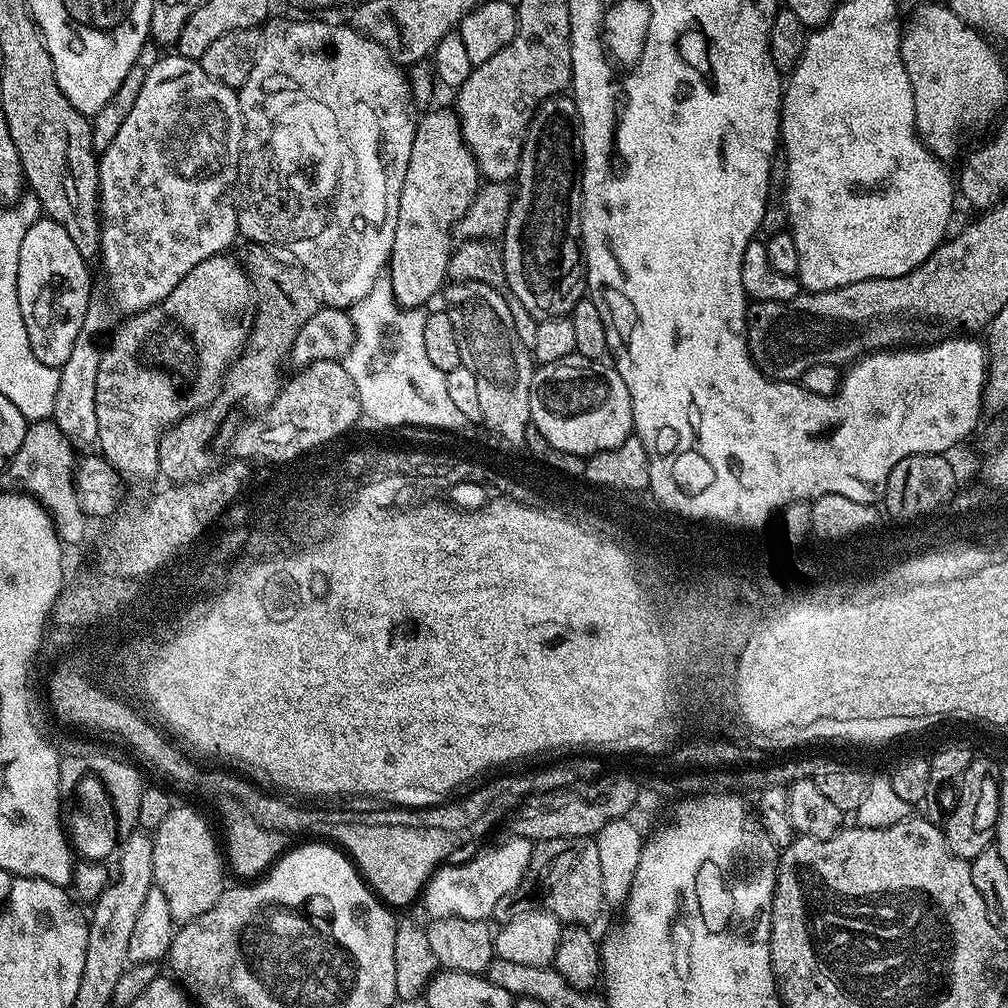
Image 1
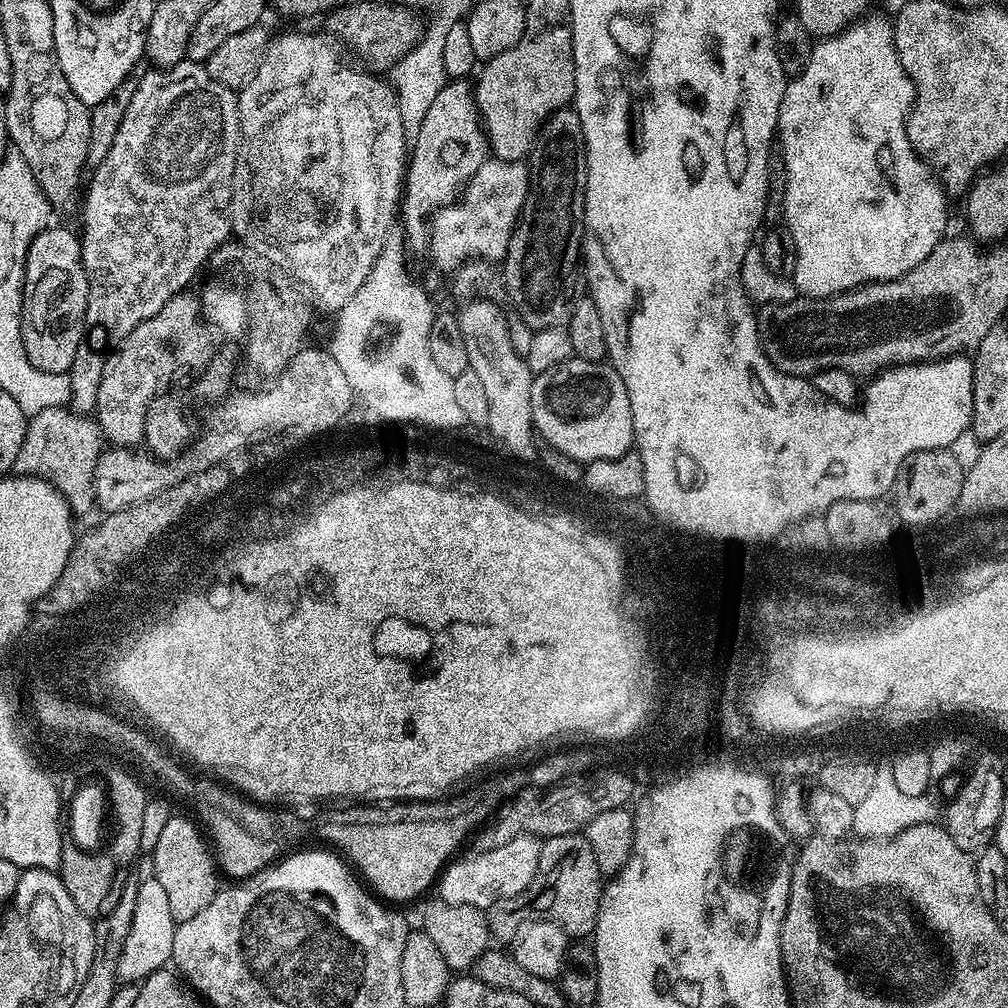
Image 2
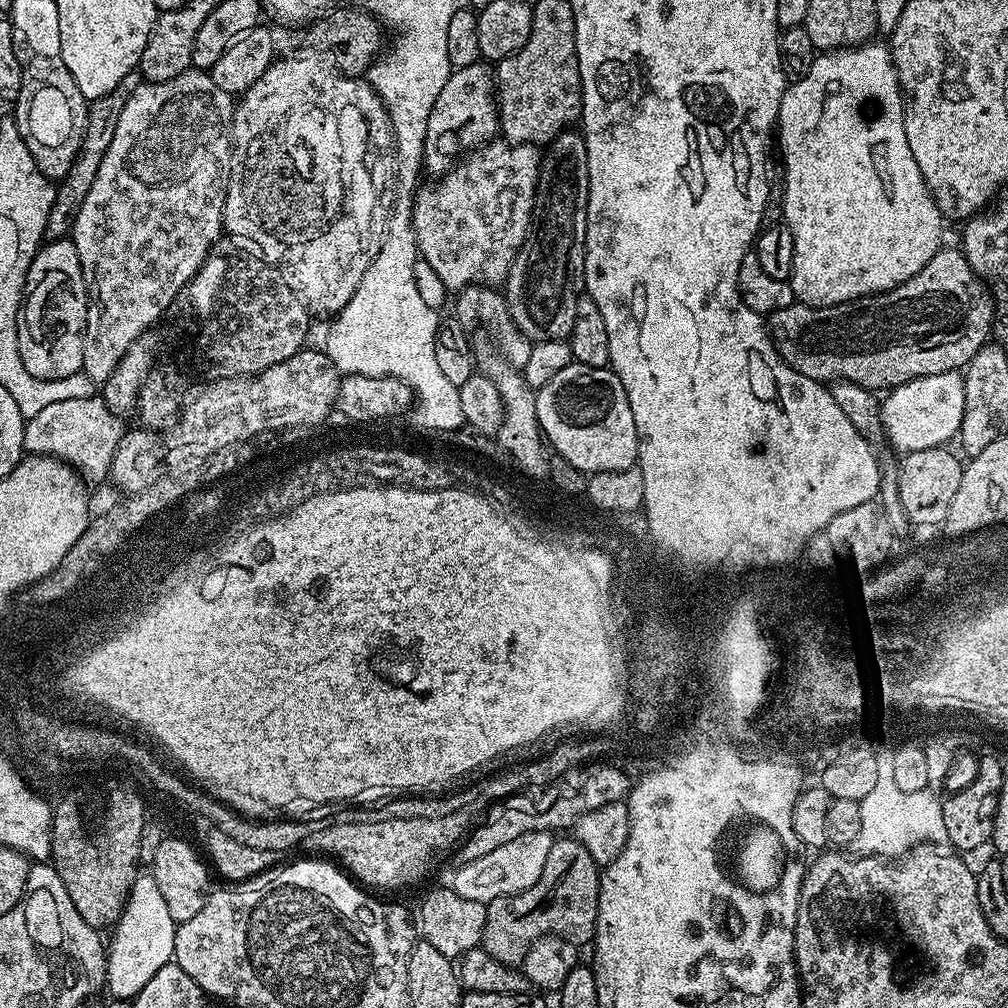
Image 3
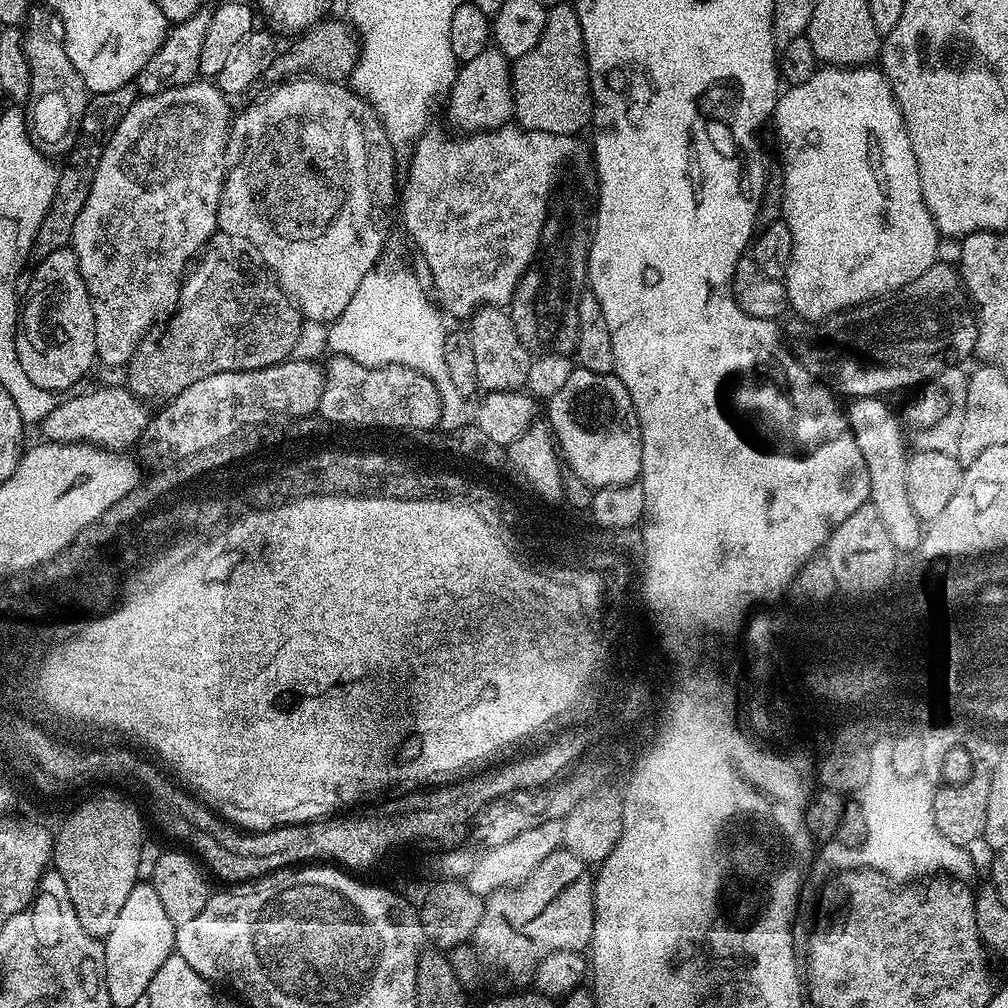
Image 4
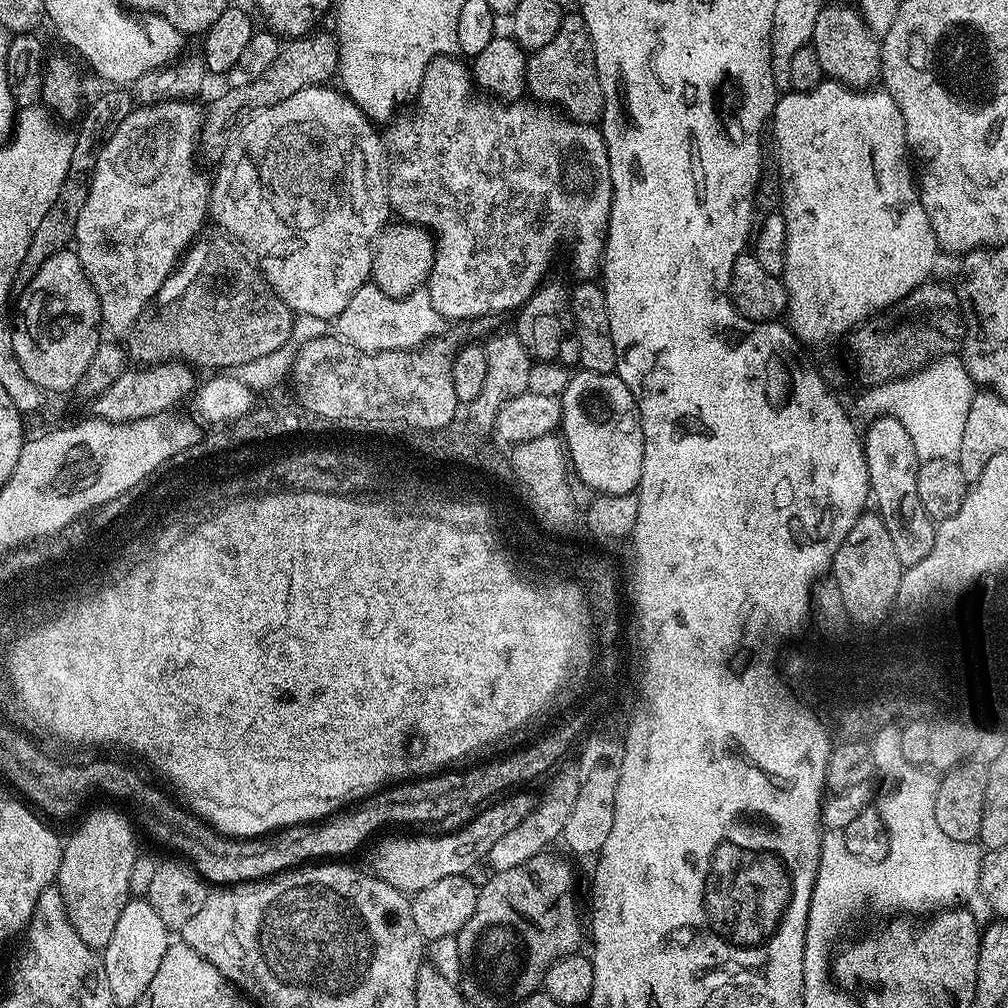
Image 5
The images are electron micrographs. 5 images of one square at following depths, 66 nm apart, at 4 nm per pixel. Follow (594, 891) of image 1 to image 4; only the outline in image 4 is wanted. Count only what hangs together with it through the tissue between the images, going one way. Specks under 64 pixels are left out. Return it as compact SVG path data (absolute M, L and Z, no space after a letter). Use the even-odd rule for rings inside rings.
M561 850L550 854L550 858L546 858L546 862L542 862L542 866L538 866L538 870L534 870L534 874L527 876L521 884L489 894L484 901L482 922L478 922L470 939L481 965L508 984L528 986L533 983L536 967L540 965L542 958L546 958L546 954L554 954L554 950L563 948L583 953L591 945L594 934L596 911L593 883L593 873L586 867L584 859L575 851Z

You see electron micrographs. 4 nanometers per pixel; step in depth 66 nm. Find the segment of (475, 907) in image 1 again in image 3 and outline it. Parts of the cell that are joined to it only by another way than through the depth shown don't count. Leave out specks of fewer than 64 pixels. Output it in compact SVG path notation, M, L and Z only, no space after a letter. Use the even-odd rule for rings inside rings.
M530 830L530 834L518 834L518 838L506 842L506 846L498 846L498 850L482 854L482 858L469 864L460 864L456 877L450 881L450 887L462 898L486 905L491 900L518 894L534 886L534 882L542 878L542 870L546 867L546 858L552 849L553 839L553 833L546 830Z

